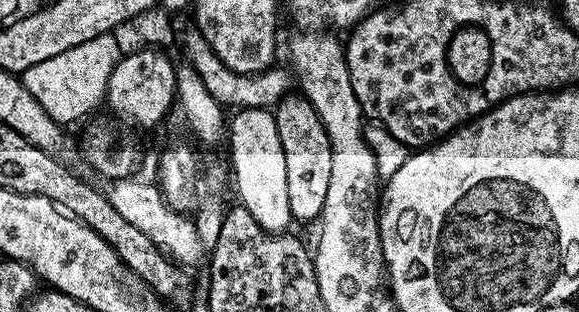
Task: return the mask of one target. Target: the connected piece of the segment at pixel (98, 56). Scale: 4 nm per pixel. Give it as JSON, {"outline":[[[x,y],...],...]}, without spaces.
{"outline":[[[102,33],[97,39],[81,43],[45,63],[37,63],[22,73],[23,86],[41,103],[41,107],[60,125],[70,126],[70,121],[79,121],[86,113],[91,113],[107,96],[107,84],[119,61],[121,50],[119,41],[111,33]]]}

